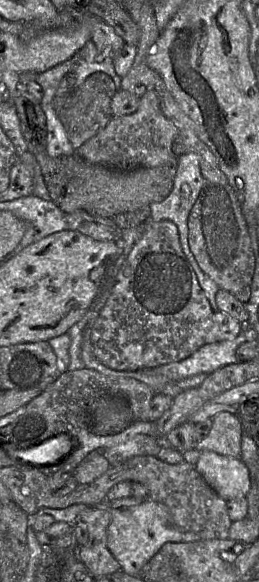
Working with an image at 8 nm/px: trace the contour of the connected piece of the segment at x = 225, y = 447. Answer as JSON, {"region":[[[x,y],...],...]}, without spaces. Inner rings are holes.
{"region":[[[223,411],[212,418],[212,427],[209,433],[195,444],[195,449],[240,458],[242,436],[243,426],[239,417]]]}

